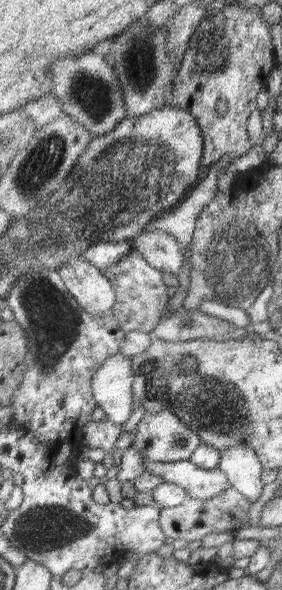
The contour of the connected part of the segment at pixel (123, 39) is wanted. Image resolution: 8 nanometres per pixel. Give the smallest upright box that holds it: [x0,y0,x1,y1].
[106,16,177,118]

